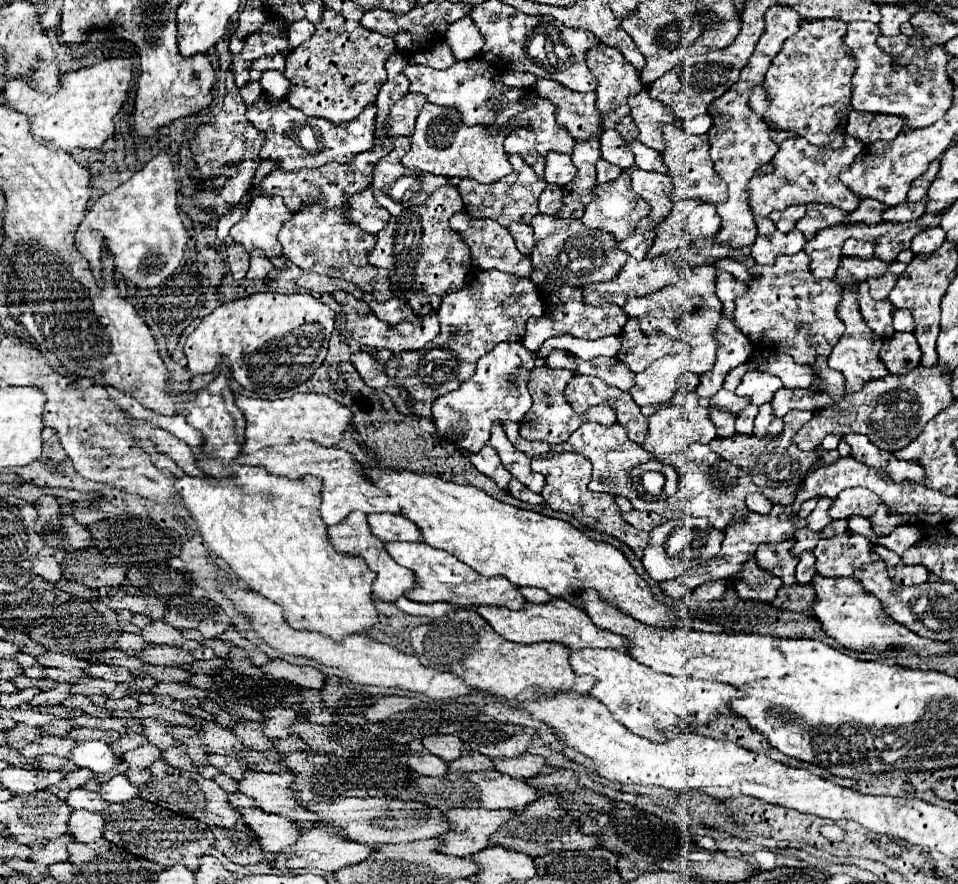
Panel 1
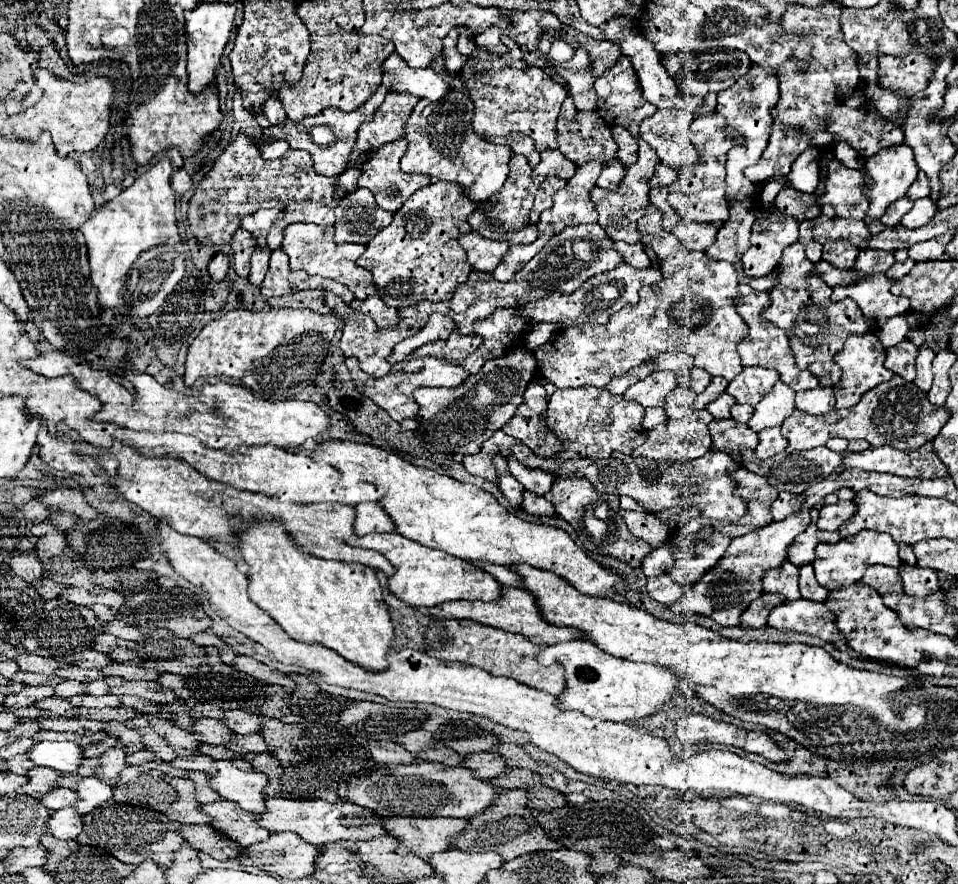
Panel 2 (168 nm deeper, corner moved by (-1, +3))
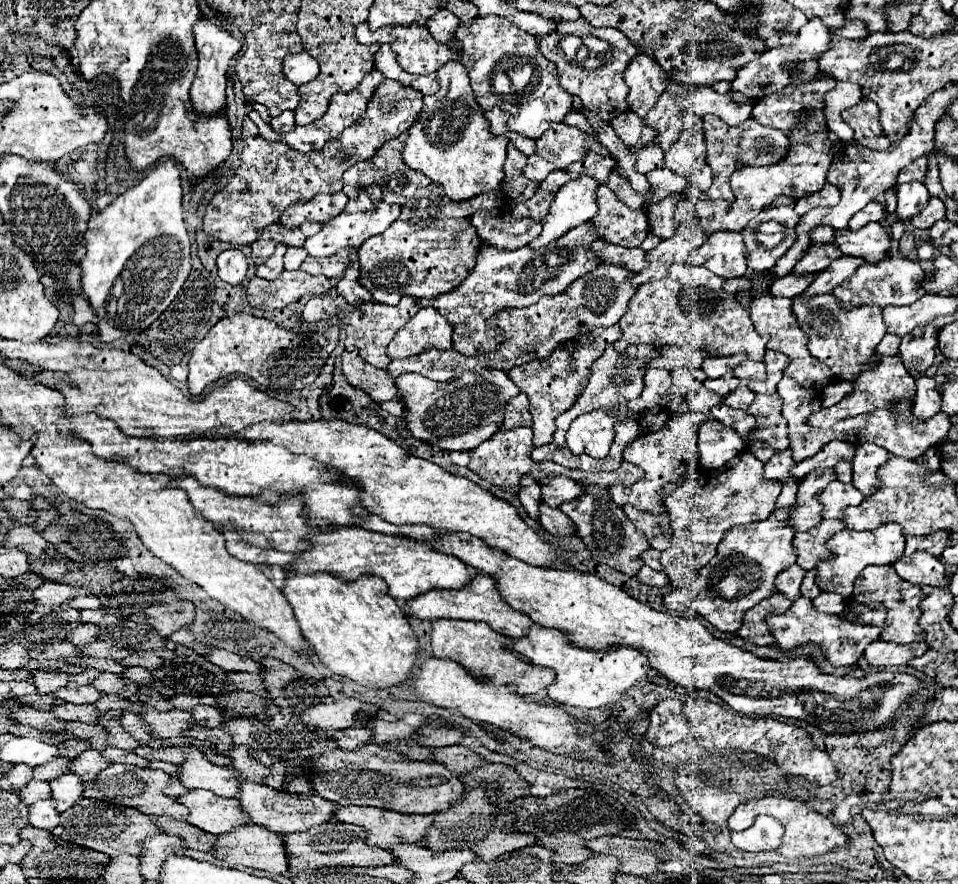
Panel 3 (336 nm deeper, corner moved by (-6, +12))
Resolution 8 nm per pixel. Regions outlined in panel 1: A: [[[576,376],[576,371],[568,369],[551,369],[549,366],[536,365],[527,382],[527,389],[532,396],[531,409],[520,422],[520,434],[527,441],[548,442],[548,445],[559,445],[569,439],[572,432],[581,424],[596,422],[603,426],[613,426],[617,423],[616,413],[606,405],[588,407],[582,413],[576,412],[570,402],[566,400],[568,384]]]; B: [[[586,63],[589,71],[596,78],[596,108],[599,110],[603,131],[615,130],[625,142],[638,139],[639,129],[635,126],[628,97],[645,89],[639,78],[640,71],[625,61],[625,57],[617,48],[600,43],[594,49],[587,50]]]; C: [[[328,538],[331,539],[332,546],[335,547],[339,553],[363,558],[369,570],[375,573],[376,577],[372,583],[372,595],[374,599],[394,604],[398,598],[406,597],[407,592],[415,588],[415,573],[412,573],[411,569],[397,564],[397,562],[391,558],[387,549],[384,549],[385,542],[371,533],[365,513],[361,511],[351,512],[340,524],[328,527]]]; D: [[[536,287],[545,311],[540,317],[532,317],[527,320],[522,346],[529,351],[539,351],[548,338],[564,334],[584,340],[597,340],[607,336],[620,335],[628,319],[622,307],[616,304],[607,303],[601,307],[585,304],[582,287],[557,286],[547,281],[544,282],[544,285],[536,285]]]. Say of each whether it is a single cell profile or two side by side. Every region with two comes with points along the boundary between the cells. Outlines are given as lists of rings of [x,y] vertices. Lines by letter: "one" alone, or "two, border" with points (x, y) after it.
A: one
B: one
C: one
D: one

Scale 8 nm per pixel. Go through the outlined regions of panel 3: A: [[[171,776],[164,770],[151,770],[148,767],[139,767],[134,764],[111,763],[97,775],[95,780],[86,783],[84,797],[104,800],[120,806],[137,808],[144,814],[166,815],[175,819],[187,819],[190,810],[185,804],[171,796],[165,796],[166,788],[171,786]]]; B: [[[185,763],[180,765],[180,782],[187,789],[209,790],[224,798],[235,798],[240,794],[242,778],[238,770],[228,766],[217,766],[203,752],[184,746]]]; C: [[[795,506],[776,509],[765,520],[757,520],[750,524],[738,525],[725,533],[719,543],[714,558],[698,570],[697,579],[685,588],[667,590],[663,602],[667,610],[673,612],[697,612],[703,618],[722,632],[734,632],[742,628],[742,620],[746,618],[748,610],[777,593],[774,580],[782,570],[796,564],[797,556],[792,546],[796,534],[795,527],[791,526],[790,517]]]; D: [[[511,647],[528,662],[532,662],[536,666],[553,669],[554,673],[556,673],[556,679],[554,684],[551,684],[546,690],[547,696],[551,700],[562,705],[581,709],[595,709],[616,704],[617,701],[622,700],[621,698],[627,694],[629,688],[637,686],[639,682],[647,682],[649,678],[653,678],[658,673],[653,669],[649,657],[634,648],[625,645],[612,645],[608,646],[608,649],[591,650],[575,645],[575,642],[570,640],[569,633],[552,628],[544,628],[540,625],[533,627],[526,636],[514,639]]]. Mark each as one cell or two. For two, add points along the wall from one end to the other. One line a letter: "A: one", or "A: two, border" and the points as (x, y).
A: one
B: one
C: one
D: one

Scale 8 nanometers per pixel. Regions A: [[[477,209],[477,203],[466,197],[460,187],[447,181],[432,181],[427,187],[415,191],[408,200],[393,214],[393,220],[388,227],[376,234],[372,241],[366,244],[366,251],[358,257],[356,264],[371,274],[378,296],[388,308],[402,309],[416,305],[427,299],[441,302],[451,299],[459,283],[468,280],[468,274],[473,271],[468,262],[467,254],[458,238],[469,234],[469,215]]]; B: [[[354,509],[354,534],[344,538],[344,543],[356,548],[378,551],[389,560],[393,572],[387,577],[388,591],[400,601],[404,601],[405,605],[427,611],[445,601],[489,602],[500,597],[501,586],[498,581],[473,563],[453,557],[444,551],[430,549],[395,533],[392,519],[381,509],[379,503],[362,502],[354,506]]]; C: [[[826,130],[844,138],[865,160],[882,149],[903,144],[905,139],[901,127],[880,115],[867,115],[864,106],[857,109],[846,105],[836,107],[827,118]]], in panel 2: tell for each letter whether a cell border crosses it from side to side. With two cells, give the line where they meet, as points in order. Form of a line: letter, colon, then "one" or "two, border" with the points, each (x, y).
A: one
B: two, border (393, 531), (369, 532), (361, 536), (354, 534)
C: one

